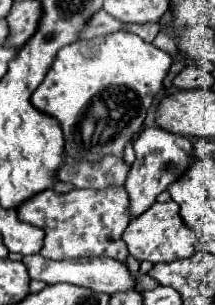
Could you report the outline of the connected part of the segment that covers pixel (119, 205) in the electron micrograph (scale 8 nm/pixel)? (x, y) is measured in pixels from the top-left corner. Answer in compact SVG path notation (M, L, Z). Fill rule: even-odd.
M123 185L109 187L107 191L73 189L65 195L57 195L53 189L45 189L23 201L17 207L17 217L45 231L45 245L41 255L47 259L111 257L121 263L127 261L129 251L121 235L129 225L129 195Z

